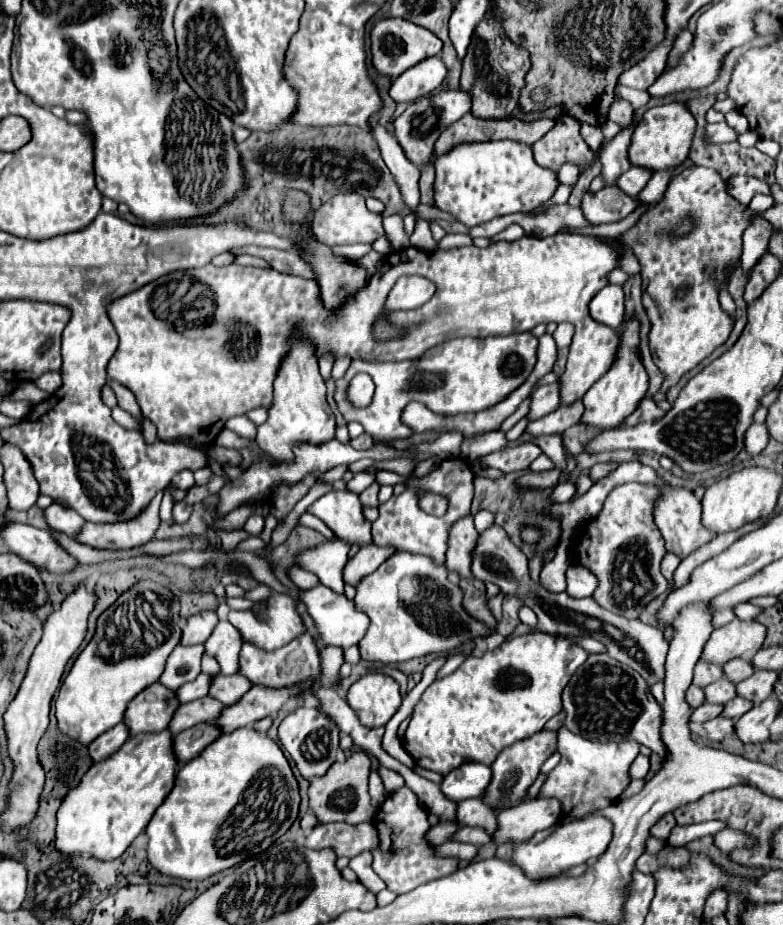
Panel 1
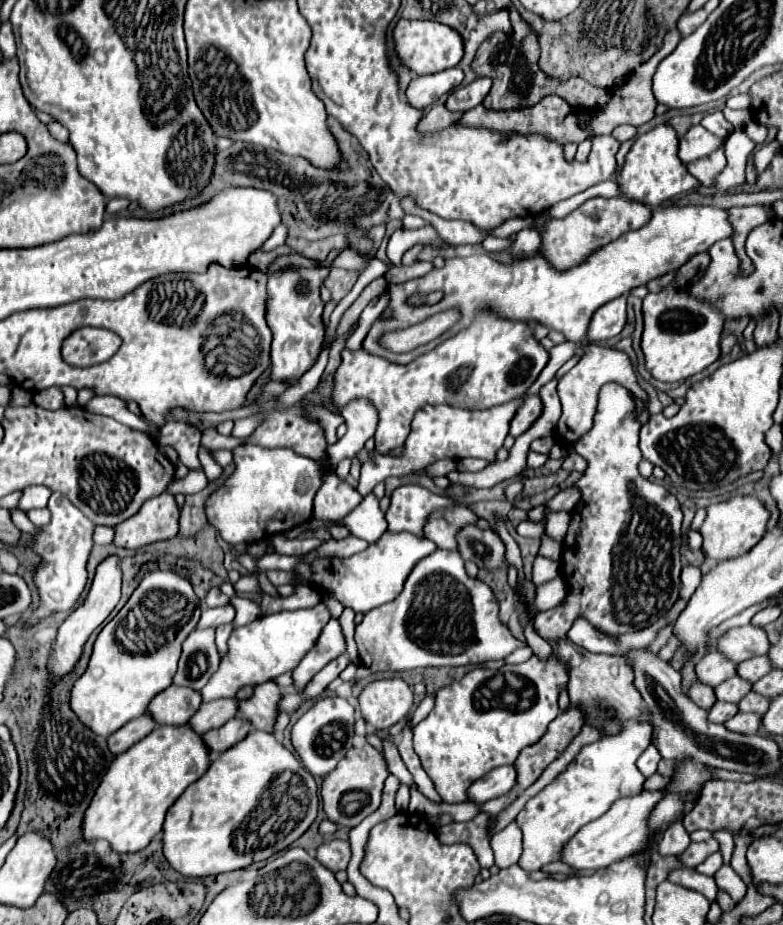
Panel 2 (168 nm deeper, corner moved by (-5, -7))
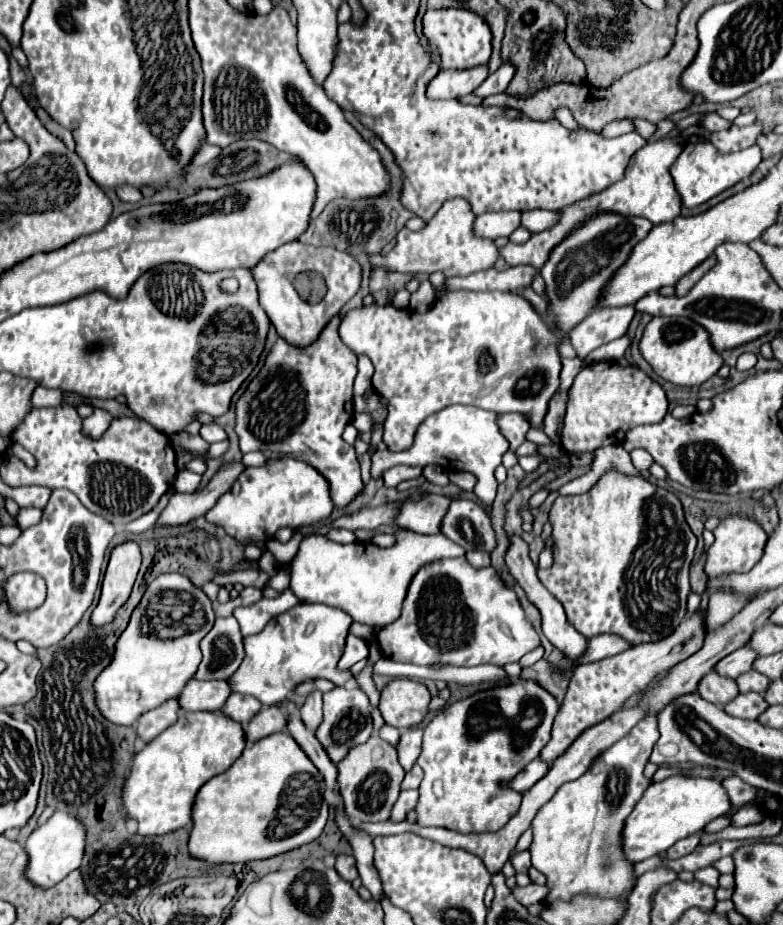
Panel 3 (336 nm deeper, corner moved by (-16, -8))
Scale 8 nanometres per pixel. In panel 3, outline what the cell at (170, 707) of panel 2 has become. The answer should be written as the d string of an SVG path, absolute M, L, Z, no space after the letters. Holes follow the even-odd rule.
M190 680L180 694L180 706L184 710L220 710L232 694L228 680Z

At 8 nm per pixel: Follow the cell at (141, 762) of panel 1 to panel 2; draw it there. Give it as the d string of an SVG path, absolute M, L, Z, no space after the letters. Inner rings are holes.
M189 725L155 727L145 739L117 755L103 775L81 821L85 841L105 839L117 853L141 851L161 831L167 809L207 771L209 755L201 737Z

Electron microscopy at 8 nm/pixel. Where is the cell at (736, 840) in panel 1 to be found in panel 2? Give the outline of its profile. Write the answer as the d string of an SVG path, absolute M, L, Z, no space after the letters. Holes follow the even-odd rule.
M717 851L717 853L709 855L709 857L707 857L701 865L697 865L695 869L701 871L701 873L705 873L705 875L713 875L721 865L723 865L723 857L721 857L721 853Z

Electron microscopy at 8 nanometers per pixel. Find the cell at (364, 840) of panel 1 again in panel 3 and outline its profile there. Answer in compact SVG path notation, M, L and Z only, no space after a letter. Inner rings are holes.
M338 856L336 858L336 872L344 878L344 880L348 880L348 882L352 882L354 878L358 878L358 872L356 872L356 860L352 858L352 856Z

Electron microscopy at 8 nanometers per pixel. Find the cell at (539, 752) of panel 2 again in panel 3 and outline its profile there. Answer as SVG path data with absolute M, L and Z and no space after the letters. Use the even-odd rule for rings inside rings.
M700 610L700 612L694 612L692 616L688 616L664 640L658 640L658 642L652 642L652 644L638 644L638 646L632 646L632 648L628 648L628 650L624 650L616 656L608 656L600 662L576 666L574 676L572 676L570 686L568 686L568 692L566 692L566 698L564 698L564 702L562 702L558 714L556 714L554 726L552 726L552 740L540 752L540 758L546 760L548 764L552 764L558 756L564 754L564 750L586 728L590 728L590 726L606 720L614 712L618 712L632 694L644 692L654 676L670 670L678 662L682 662L688 656L692 656L694 652L698 652L704 644L704 638L706 638L704 610Z

